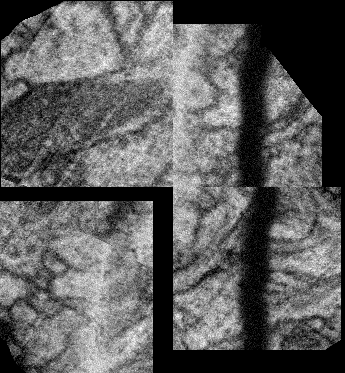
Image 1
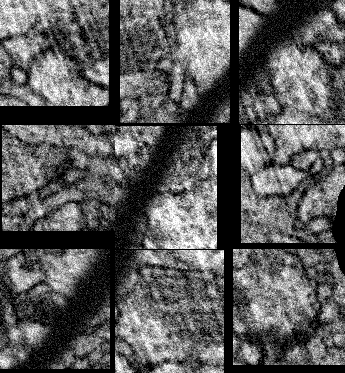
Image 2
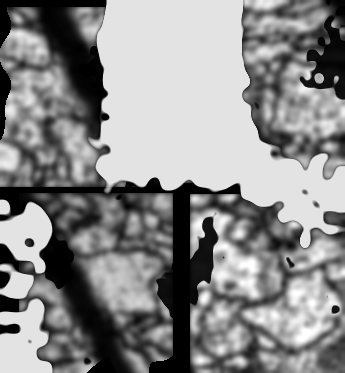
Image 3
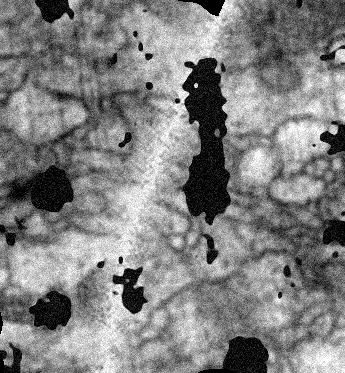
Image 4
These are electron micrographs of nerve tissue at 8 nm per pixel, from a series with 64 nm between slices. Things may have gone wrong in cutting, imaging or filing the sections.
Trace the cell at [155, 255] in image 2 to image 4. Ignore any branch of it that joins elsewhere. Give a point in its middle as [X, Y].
[172, 276]

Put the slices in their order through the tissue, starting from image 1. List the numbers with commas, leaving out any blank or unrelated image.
1, 3, 4, 2

